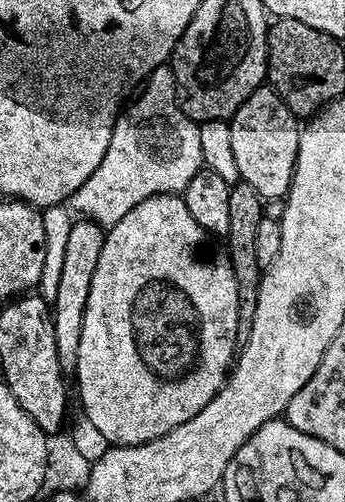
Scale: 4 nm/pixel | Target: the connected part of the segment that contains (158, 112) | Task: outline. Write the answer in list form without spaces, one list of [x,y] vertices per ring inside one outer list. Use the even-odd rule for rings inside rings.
[[[170,64],[160,65],[151,73],[143,83],[143,90],[135,105],[130,104],[117,118],[113,128],[111,142],[108,144],[107,154],[103,155],[103,161],[95,169],[91,178],[79,187],[79,191],[71,198],[74,210],[84,218],[96,222],[102,227],[114,225],[131,211],[132,207],[138,206],[144,199],[153,194],[184,192],[187,183],[194,178],[195,174],[204,166],[198,122],[193,121],[181,106],[177,103],[177,84]]]

